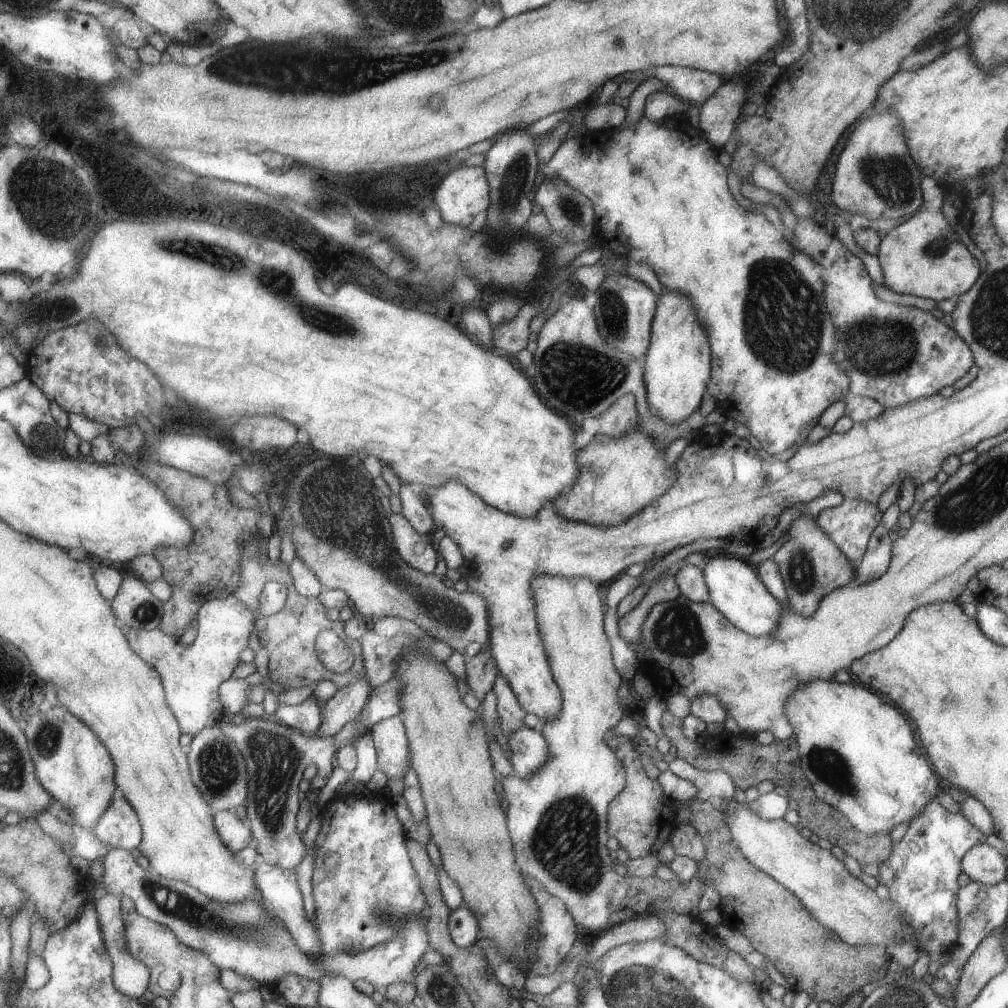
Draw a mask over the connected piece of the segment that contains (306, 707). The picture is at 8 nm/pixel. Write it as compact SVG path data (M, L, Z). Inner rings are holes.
M314 694L303 703L280 706L276 715L280 722L314 737L318 736L325 719L323 706L315 699Z

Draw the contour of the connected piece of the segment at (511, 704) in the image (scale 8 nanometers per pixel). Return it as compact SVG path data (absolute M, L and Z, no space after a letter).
M500 675L494 690L498 696L498 717L501 728L508 737L526 727L527 708L521 703L508 677Z

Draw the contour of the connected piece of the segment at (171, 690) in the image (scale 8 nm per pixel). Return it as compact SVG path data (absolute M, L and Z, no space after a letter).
M232 595L225 599L216 599L207 602L201 610L200 631L194 644L186 648L180 639L170 636L163 628L155 631L141 631L126 628L131 645L148 660L150 664L160 671L167 688L167 697L176 716L179 718L184 732L197 737L206 727L220 725L228 716L225 713L224 703L221 697L221 686L234 676L236 668L242 664L242 652L248 648L254 630L257 630L257 612L252 610L238 595Z

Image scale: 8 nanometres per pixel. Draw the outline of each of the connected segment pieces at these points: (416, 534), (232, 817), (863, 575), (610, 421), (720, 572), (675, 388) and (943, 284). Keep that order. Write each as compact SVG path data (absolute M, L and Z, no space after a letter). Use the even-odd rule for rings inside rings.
M392 514L392 521L397 545L402 556L422 572L434 574L440 566L440 549L434 542L427 542L426 537L404 516Z
M235 811L215 812L216 826L234 853L243 851L255 844L255 832L248 820L240 820Z
M883 521L877 524L869 538L866 552L855 568L855 578L851 582L860 585L869 583L880 578L888 570L893 555L891 546L894 539L891 534Z
M628 393L598 415L599 431L611 437L621 437L626 431L638 426L639 412L635 394Z
M729 554L710 555L701 566L712 606L721 612L736 628L761 637L777 629L782 604L761 581L755 566L747 558Z
M664 289L658 297L654 323L651 327L651 346L644 358L643 379L648 386L647 401L656 416L666 423L680 424L699 408L708 381L712 376L712 351L709 336L698 318L689 296Z
M921 177L923 203L920 210L913 214L905 223L888 231L888 235L881 240L878 260L883 274L883 284L886 288L898 292L898 294L913 294L922 298L932 298L935 302L960 296L978 280L980 263L964 245L960 235L948 223L942 213L942 207L946 203L946 192L937 180L932 177Z

